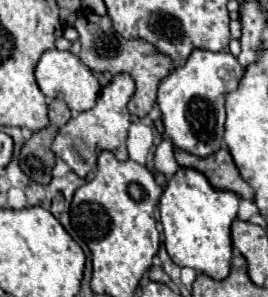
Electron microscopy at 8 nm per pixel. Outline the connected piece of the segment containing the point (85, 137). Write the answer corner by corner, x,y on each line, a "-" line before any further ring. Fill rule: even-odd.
116,74
112,82
102,88
98,96
98,104
92,110
72,116
70,122
60,128
58,136
52,142
52,152
58,158
62,158
80,178
86,178
86,174
94,168
100,152
104,150
112,152
118,160
128,160
128,148
126,148
126,138
130,128
128,102
134,96
134,90
136,90
136,84
132,76

